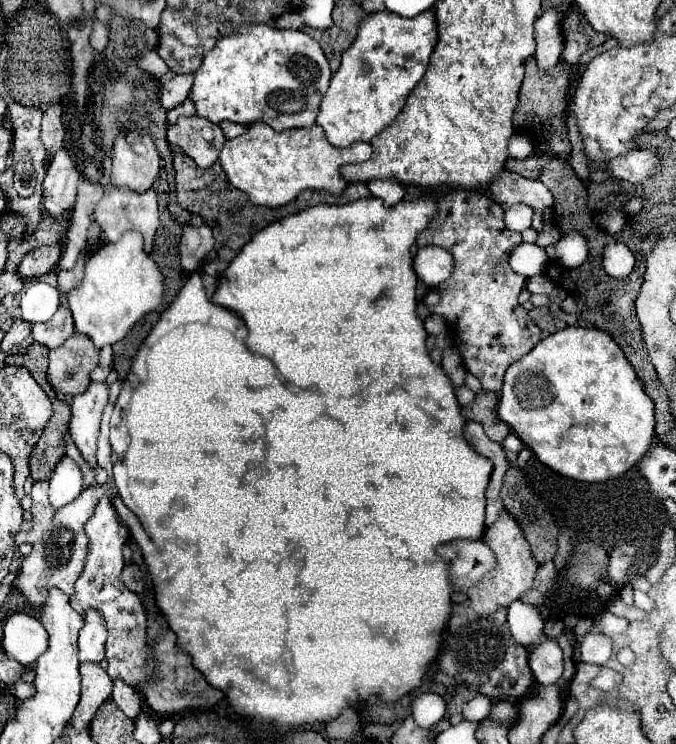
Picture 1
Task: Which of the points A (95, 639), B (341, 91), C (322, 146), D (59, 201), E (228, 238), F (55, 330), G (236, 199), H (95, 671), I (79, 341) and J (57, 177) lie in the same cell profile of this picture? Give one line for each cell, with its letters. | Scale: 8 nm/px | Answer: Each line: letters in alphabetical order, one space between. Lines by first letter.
A
B
C
D J
E G
F
H
I

